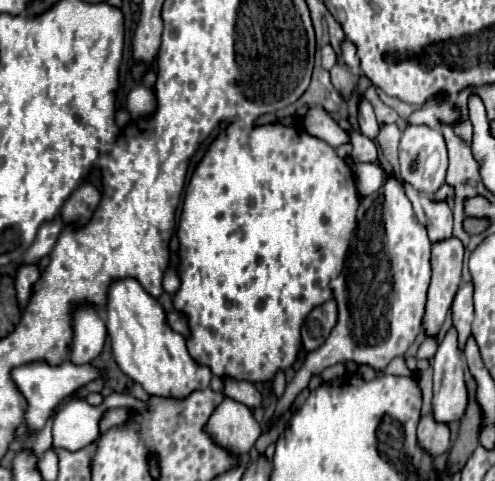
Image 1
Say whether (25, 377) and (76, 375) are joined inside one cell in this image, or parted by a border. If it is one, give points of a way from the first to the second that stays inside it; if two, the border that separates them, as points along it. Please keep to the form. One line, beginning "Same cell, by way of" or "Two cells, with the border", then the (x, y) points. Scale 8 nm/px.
Same cell, by way of (50, 375)

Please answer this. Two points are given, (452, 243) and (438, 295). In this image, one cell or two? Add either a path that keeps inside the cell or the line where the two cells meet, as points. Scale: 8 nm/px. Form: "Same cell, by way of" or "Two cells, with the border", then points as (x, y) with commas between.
Same cell, by way of (439, 268)

